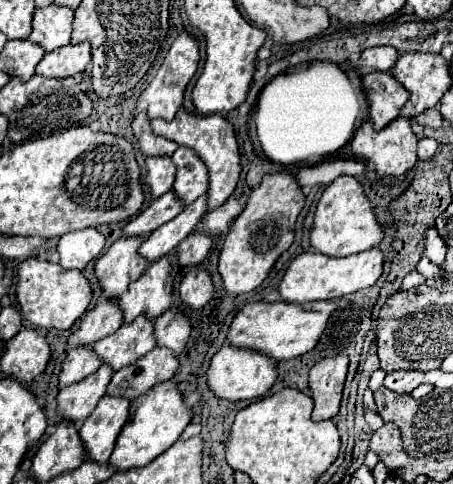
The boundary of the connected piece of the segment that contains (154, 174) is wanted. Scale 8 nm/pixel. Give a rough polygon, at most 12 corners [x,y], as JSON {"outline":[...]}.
{"outline":[[148,157],[144,185],[158,199],[172,189],[170,157]]}

